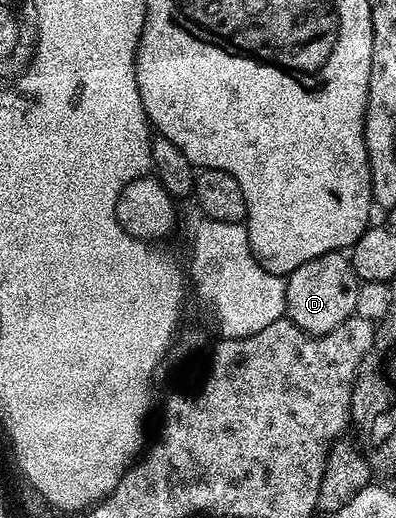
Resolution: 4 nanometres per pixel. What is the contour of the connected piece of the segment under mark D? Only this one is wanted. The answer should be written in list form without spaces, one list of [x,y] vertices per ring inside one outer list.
[[[330,251],[321,257],[313,257],[313,261],[305,261],[293,272],[286,276],[287,280],[287,313],[286,318],[295,323],[301,330],[310,335],[324,335],[337,325],[341,325],[346,319],[355,314],[357,305],[357,293],[359,292],[360,279],[355,275],[351,268],[351,260],[342,251]]]

